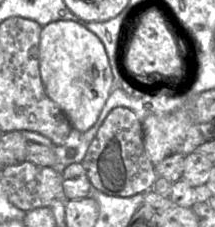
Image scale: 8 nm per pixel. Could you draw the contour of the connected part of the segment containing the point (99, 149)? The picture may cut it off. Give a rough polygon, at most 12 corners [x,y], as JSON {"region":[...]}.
{"region":[[110,111],[81,164],[92,189],[147,193],[158,177],[142,122]]}

